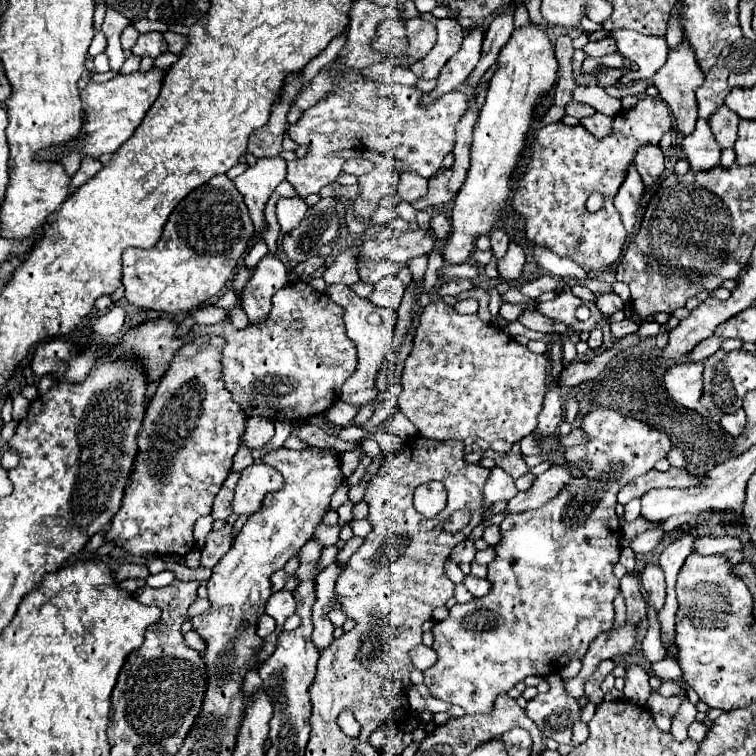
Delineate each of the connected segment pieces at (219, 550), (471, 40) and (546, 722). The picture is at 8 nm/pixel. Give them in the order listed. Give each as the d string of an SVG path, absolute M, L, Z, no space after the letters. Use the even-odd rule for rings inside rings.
M226 524L216 532L210 532L206 546L202 548L202 566L212 568L230 550L232 540L234 540L234 526L230 524Z
M476 26L466 34L460 50L442 68L442 72L438 76L438 86L430 94L426 94L424 104L430 104L430 100L436 100L438 96L454 90L460 82L466 82L466 78L470 76L470 72L474 70L474 66L480 60L484 34L486 34L484 26Z
M560 676L546 678L550 690L546 694L536 694L526 706L526 714L542 728L546 738L554 738L560 744L572 742L572 726L580 720L582 706L576 698L568 696Z

